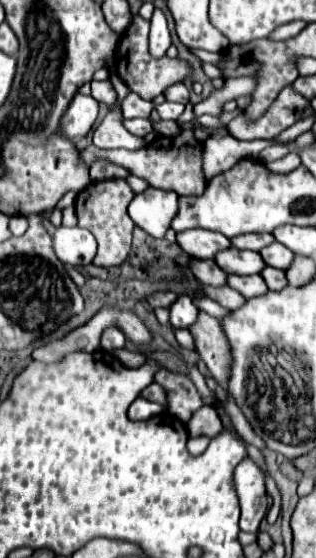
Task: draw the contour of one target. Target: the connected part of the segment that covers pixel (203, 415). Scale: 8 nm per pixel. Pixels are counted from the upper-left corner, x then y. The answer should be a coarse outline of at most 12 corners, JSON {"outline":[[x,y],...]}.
{"outline":[[204,405],[191,417],[190,437],[213,439],[223,431],[213,406]]}

